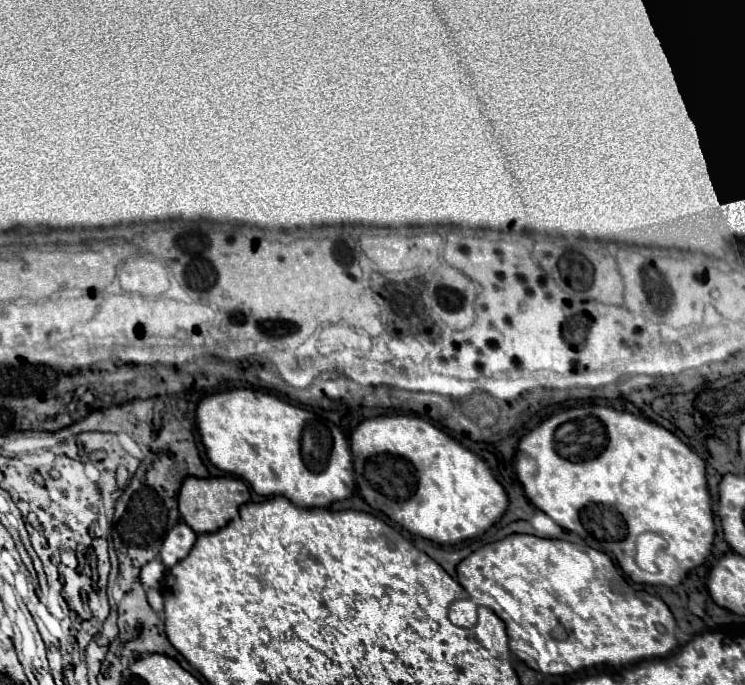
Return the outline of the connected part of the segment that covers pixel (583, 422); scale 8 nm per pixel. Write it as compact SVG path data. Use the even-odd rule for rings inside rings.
M587 405L555 413L519 441L515 471L535 507L545 511L563 529L581 535L589 547L615 555L621 569L637 583L679 585L711 551L715 523L705 479L705 461L679 437L651 419L603 405ZM647 531L657 533L667 541L661 559L657 559L657 575L639 569L635 563L635 541Z

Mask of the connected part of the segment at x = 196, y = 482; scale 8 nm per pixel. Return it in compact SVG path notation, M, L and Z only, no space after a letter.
M187 477L183 481L179 493L179 513L195 533L213 533L225 527L233 517L239 515L239 507L249 501L249 487L241 479L233 477L215 477L215 479L199 479Z

